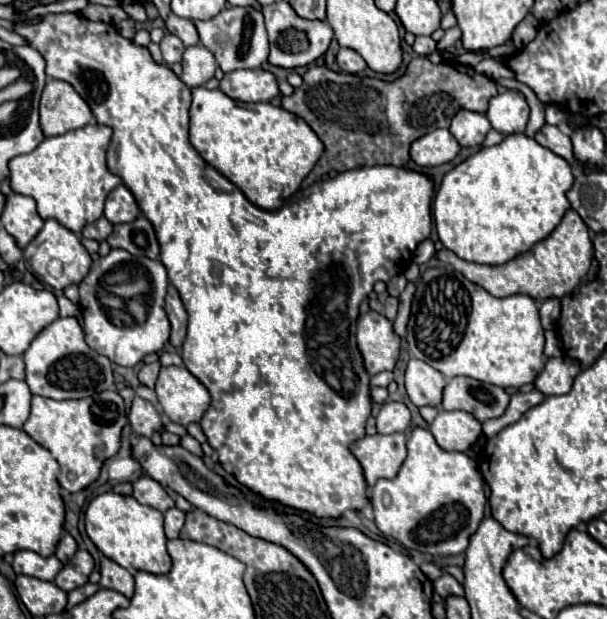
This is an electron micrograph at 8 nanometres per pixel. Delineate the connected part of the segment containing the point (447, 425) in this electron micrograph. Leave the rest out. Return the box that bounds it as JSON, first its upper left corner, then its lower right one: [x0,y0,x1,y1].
[431,410,481,452]

